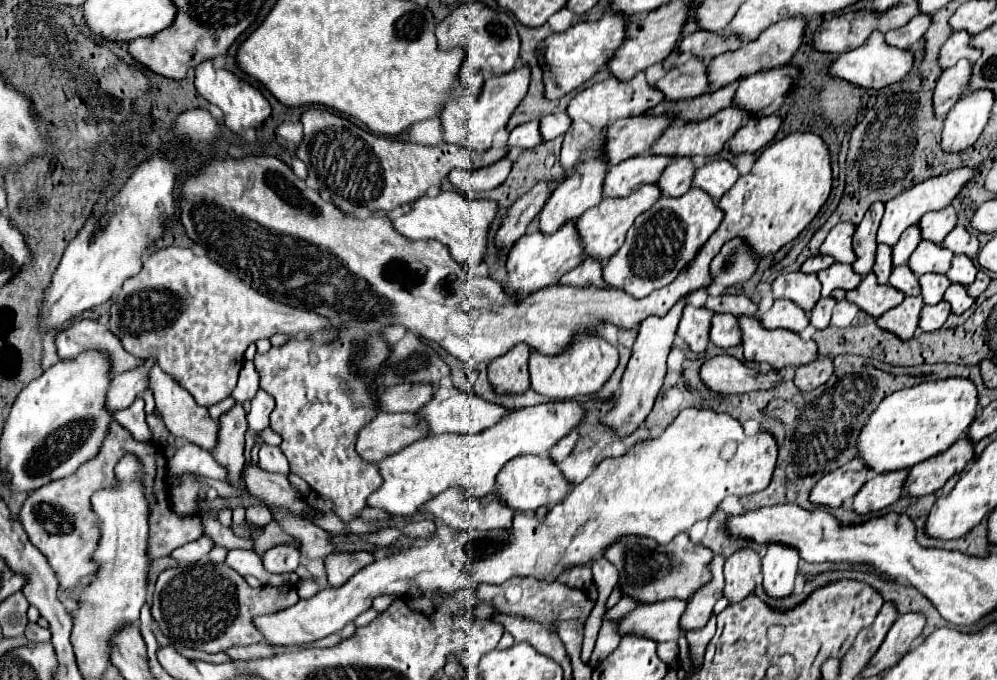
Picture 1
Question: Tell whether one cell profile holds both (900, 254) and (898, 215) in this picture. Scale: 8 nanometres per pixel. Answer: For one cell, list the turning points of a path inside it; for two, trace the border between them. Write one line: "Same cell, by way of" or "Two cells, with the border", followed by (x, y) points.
Two cells, with the border (892, 248), (893, 245), (895, 245), (895, 243), (899, 241), (901, 235), (909, 227), (911, 227), (911, 225), (917, 224)

